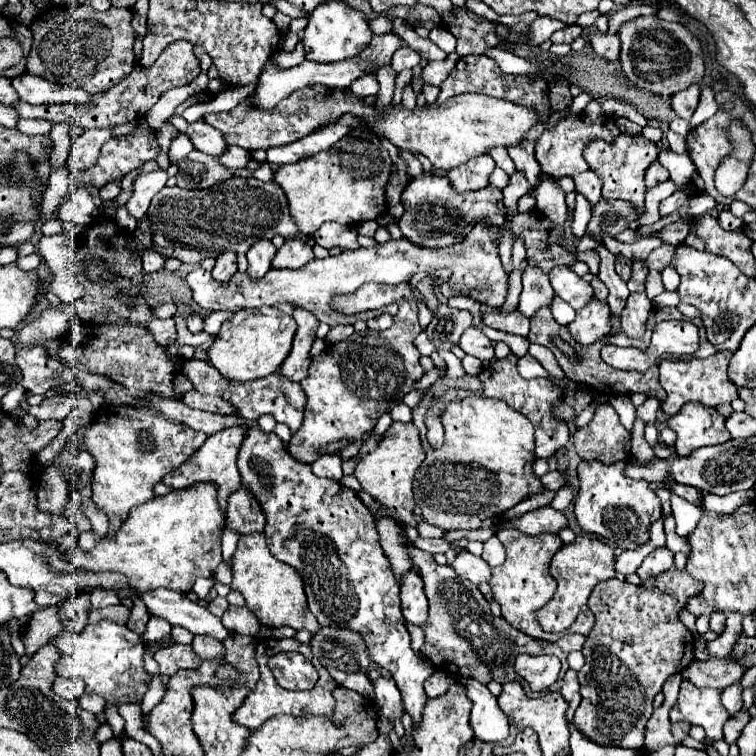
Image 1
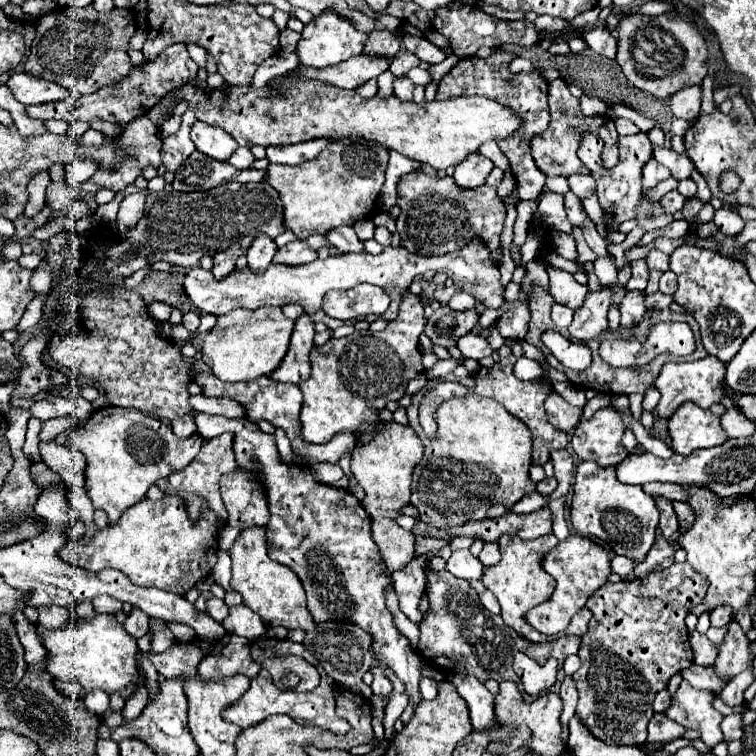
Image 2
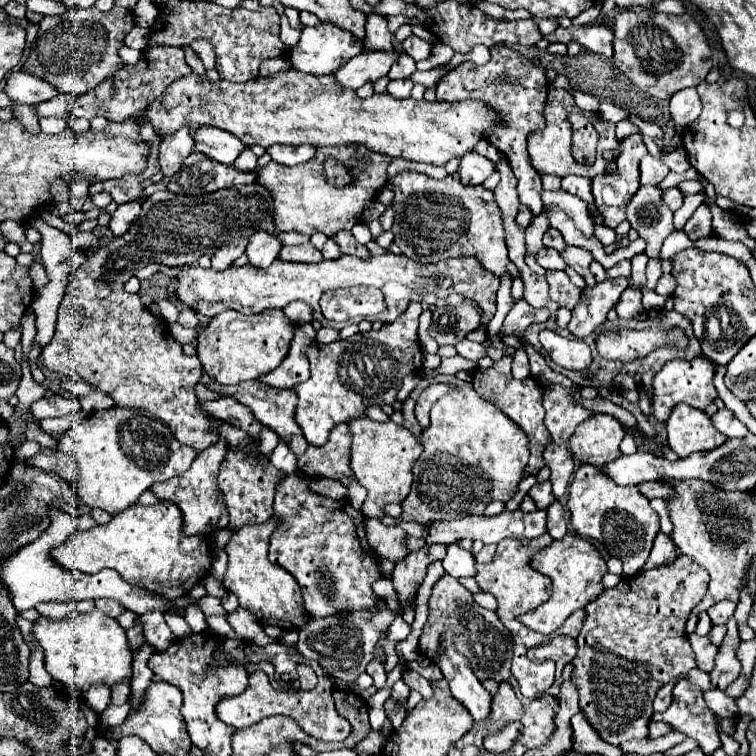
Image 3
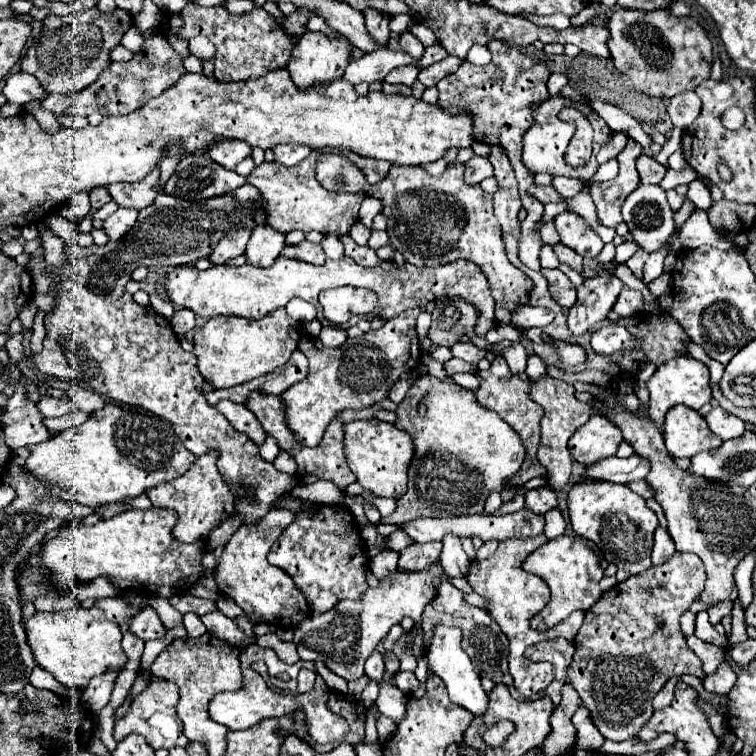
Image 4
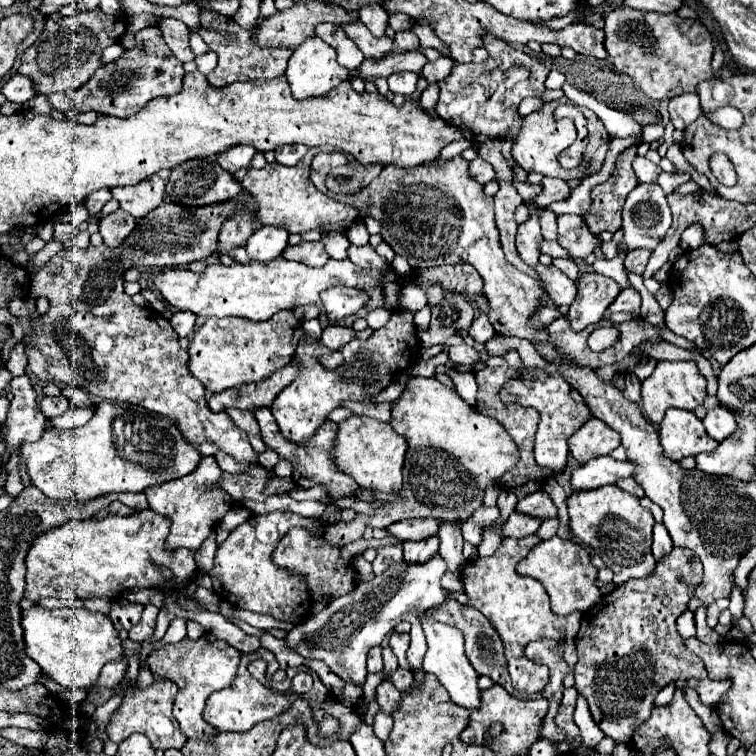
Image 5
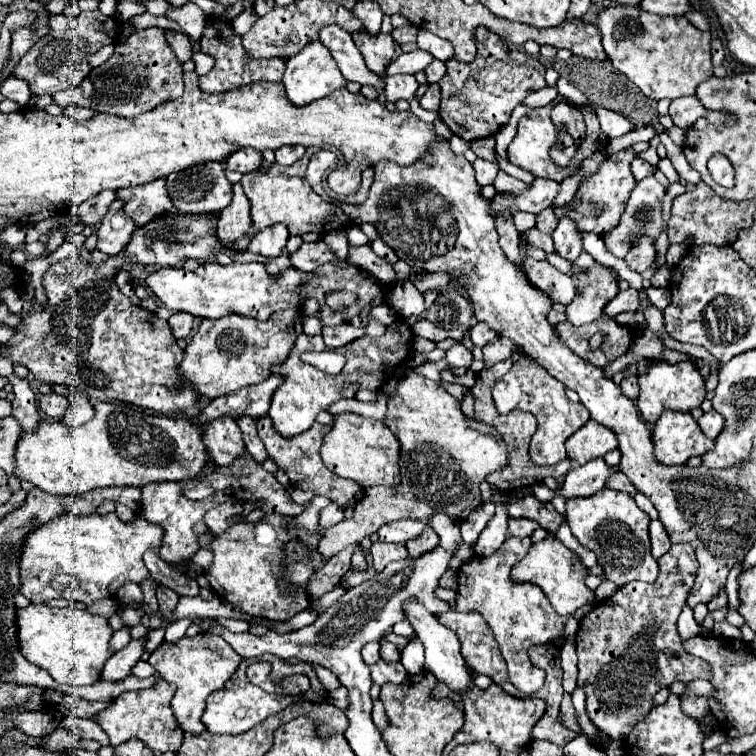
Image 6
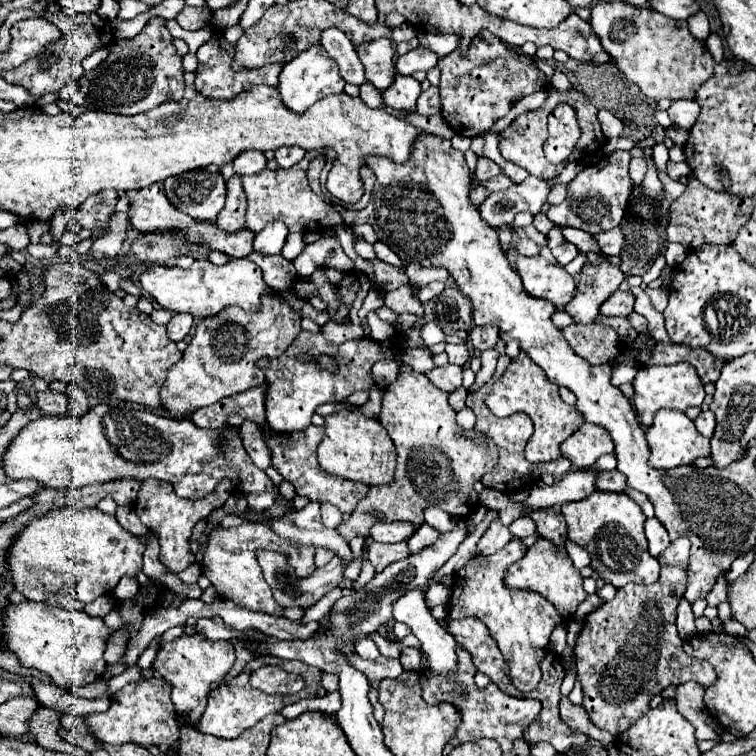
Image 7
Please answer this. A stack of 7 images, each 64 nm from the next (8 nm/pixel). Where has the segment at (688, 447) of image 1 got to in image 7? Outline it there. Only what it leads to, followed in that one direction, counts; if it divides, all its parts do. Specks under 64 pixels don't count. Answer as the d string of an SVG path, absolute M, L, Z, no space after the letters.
M660 410L656 414L656 420L652 422L652 428L648 428L646 432L646 440L650 444L650 466L652 468L674 468L674 466L684 466L684 464L692 464L696 458L700 456L708 456L710 452L710 440L700 436L700 432L696 432L694 422L678 410Z

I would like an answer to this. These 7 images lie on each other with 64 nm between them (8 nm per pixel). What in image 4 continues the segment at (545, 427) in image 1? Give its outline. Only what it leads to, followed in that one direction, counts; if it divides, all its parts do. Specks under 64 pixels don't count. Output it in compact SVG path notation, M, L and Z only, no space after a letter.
M496 356L492 366L488 370L480 370L480 372L486 372L486 374L478 374L480 386L476 390L476 398L486 408L492 408L494 412L498 412L520 434L520 438L524 440L524 446L526 446L526 460L524 460L520 472L510 480L510 484L518 486L520 482L528 482L534 476L544 476L546 468L540 466L540 462L536 458L536 450L540 446L540 420L544 416L544 410L530 398L530 378L526 374L514 376L502 356Z

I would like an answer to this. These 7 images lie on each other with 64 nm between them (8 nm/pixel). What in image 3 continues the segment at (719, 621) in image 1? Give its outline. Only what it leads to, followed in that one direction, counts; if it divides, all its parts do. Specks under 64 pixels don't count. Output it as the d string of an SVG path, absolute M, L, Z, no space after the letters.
M724 600L724 602L716 604L716 606L712 606L712 608L708 610L708 616L710 616L710 620L712 620L714 626L716 626L716 624L726 624L726 622L732 618L734 608L736 608L736 604Z

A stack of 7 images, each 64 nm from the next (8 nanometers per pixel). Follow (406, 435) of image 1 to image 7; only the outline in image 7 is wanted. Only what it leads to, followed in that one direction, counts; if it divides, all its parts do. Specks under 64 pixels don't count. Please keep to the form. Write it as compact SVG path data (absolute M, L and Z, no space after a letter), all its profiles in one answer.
M338 412L326 416L326 432L318 446L318 462L320 466L340 478L346 480L358 480L362 484L392 484L394 472L396 472L396 446L392 438L388 436L386 428L376 418L366 418L360 412Z

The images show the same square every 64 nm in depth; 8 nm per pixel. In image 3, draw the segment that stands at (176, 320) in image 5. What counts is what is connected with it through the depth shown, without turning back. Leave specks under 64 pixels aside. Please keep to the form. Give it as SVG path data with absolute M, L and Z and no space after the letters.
M182 310L178 324L182 324L184 328L196 328L198 326L198 316L194 310Z

